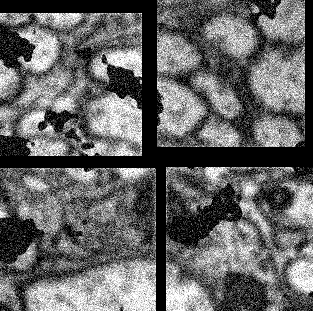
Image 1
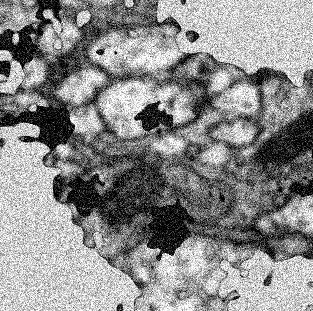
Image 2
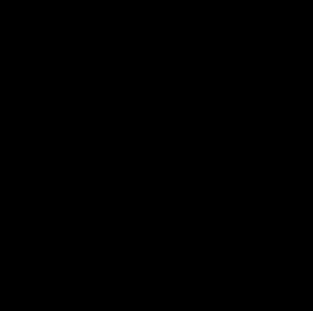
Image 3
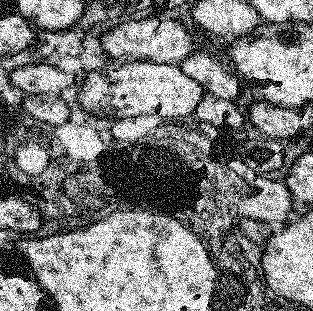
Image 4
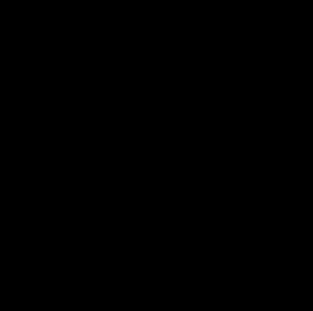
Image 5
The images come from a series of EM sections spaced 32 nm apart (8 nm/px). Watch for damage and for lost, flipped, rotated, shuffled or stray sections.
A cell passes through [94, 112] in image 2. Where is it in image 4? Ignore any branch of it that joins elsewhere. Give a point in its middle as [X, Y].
[211, 109]

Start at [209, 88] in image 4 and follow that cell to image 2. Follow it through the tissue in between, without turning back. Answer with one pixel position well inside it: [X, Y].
[77, 90]

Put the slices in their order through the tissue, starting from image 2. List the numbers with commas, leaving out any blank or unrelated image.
2, 1, 4

